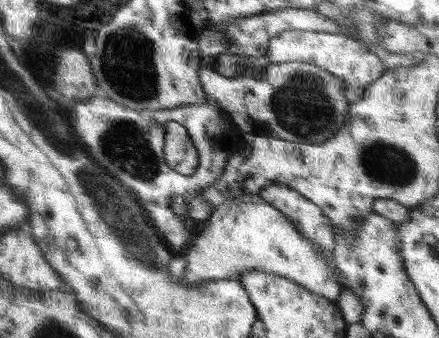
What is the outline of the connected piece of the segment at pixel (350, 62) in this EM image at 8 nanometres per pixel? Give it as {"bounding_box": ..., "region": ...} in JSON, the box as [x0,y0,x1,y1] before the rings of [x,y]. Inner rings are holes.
{"bounding_box":[265,30,385,103],"region":[[[286,30],[268,40],[265,56],[270,64],[296,61],[322,67],[324,71],[328,71],[328,73],[344,83],[351,103],[359,100],[364,93],[365,87],[385,72],[384,64],[374,52],[354,39],[354,37],[348,37],[348,35],[342,33]]]}

